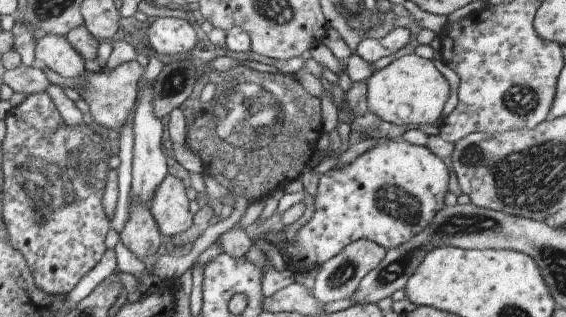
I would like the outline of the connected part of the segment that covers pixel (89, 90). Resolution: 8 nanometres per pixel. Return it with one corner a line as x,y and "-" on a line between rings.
136,61
121,63
119,66
112,68
110,72
88,71
80,73
74,78
62,78
54,71
43,68
46,78
50,85
58,85
62,88
72,88
77,94
80,94
81,100
88,106
87,121
93,121
96,125
104,127
106,130
118,133
120,128
126,124
128,113
135,104
135,84
144,72
144,67

